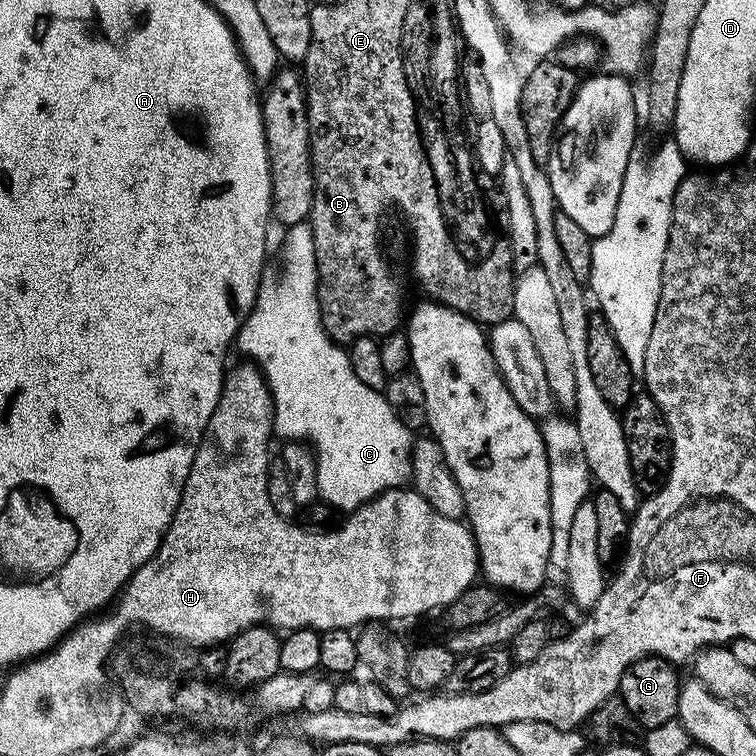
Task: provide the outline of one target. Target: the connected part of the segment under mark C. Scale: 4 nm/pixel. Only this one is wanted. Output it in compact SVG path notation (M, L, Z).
M307 223L294 224L287 229L288 232L284 236L284 253L281 254L280 272L281 276L277 278L273 284L265 283L261 287L257 298L256 307L244 319L244 325L240 328L239 334L236 336L234 344L238 349L241 348L245 352L247 359L255 363L256 367L264 373L264 378L268 382L268 389L272 391L272 427L275 435L281 436L281 441L307 441L316 459L317 468L317 490L319 499L325 500L332 508L341 508L341 513L347 514L356 508L360 508L366 501L372 500L380 495L381 492L390 490L391 488L405 487L412 478L412 445L414 436L410 429L405 426L401 420L394 414L394 410L386 402L383 392L376 392L370 386L366 386L358 378L358 374L354 374L354 370L350 366L350 358L347 351L337 341L328 337L328 332L324 328L323 322L320 320L320 303L318 302L318 294L316 293L316 259L314 258L314 242L312 241L312 229Z

